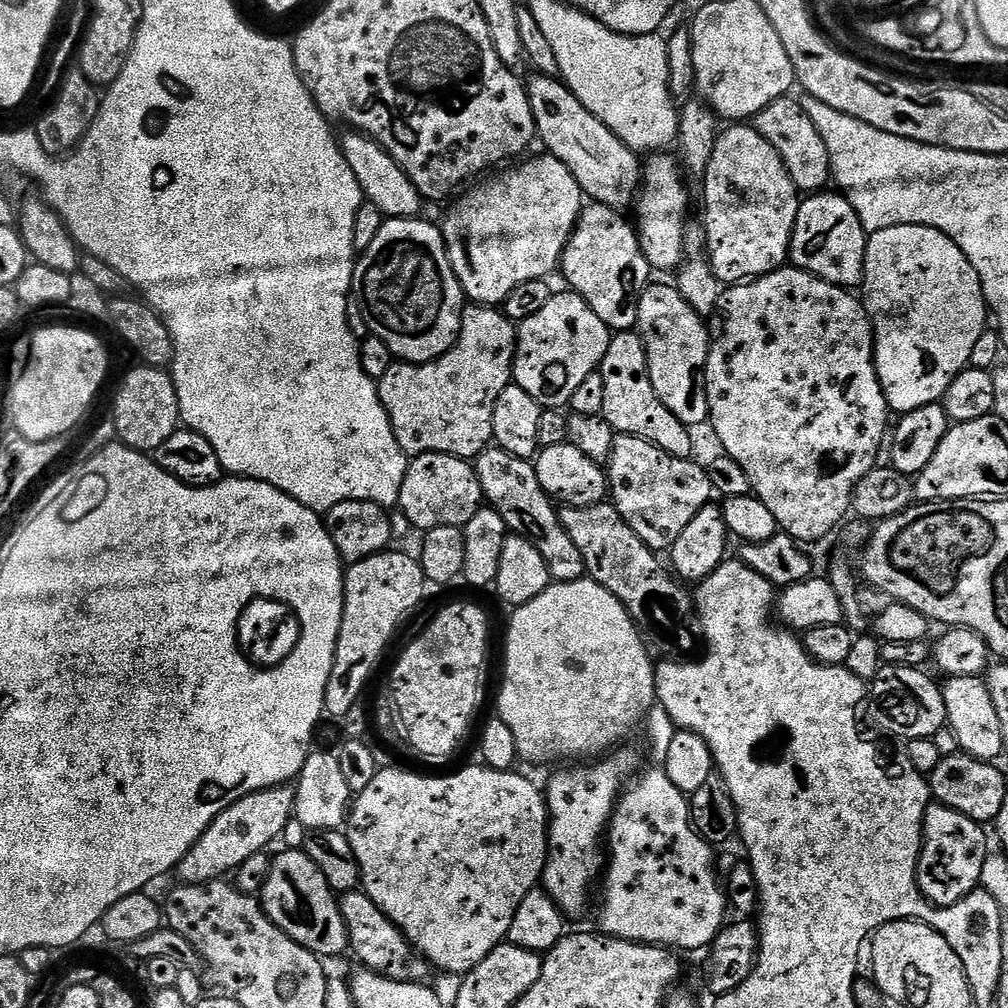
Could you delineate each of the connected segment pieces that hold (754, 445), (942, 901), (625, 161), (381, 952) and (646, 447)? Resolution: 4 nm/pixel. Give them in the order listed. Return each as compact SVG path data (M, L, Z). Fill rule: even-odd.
M791 266L778 268L765 276L757 276L755 280L725 287L720 294L718 312L720 316L724 315L724 325L720 328L720 337L711 341L708 361L704 367L704 389L708 395L710 428L716 431L716 436L724 447L721 448L723 455L734 458L734 462L738 462L738 466L746 470L752 492L757 500L763 502L766 510L774 514L777 529L792 536L797 542L820 540L832 531L836 532L845 523L844 515L849 515L854 490L858 482L862 482L862 478L866 478L866 474L877 467L876 455L880 452L880 443L883 440L885 443L886 433L890 428L890 409L876 373L876 361L872 359L872 320L859 295Z
M939 802L929 803L924 815L924 842L920 845L920 861L916 867L916 885L924 898L938 908L952 908L954 902L962 902L970 893L981 887L983 863L990 855L988 836L979 823L971 820L966 814L956 809L948 808Z
M532 74L532 77L527 77L526 87L530 110L536 123L536 134L539 143L542 142L548 147L545 148L547 155L558 158L558 162L562 162L562 166L566 166L566 170L574 174L581 192L589 201L605 204L617 210L631 209L642 184L642 162L639 155L627 148L602 121L594 118L594 114L590 114L590 110L586 110L586 106L578 102L578 98L564 85L563 80L555 75Z
M353 890L343 893L339 897L340 913L343 915L343 921L346 922L347 934L349 938L349 947L352 954L363 963L365 969L371 972L384 973L390 979L398 981L424 982L427 981L428 974L432 972L431 965L423 957L416 956L415 951L404 934L386 918L384 912L376 903L373 902L362 890Z
M615 437L612 456L606 465L610 500L648 548L671 549L672 544L678 542L678 534L686 530L690 518L694 518L694 514L713 499L707 471L694 461L672 456L642 438Z

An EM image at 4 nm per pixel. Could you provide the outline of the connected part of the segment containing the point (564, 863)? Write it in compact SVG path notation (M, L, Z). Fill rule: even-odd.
M620 751L585 763L588 764L585 768L561 767L564 769L554 773L548 780L548 788L543 789L548 804L548 857L542 887L568 918L578 915L587 906L592 883L601 879L606 864L608 821L626 785L638 772L635 754Z

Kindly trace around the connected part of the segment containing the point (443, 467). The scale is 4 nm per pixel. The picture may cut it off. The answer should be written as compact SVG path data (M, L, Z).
M422 452L408 465L398 508L419 530L438 526L463 528L470 518L474 518L474 514L478 514L484 503L484 491L476 477L475 467L469 461L441 452Z

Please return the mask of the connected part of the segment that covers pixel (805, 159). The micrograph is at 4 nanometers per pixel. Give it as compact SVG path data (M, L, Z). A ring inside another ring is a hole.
M799 99L775 100L755 116L754 127L758 134L762 134L762 138L766 138L772 143L774 150L778 150L794 186L801 193L819 193L823 189L820 187L826 182L829 183L832 157L829 156L826 142L822 142L822 134L818 134L810 114L806 114L806 110L802 110Z

